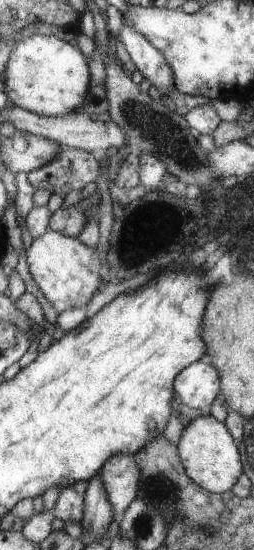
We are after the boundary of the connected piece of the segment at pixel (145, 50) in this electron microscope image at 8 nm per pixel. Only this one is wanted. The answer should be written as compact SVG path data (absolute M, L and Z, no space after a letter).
M125 21L118 40L125 45L137 71L149 80L151 85L156 86L162 95L174 87L172 71L164 62L164 57L133 25Z

